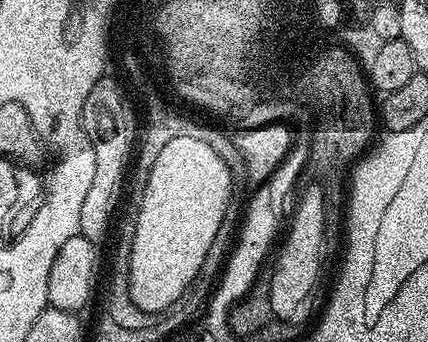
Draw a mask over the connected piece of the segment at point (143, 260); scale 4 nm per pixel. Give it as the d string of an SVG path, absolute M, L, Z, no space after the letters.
M174 137L162 145L162 153L154 157L148 180L140 195L140 207L136 211L133 248L130 249L128 266L129 293L134 305L147 313L167 312L184 295L188 286L196 283L196 275L213 244L214 237L224 226L224 217L229 214L228 202L232 199L232 171L217 148L197 138Z

